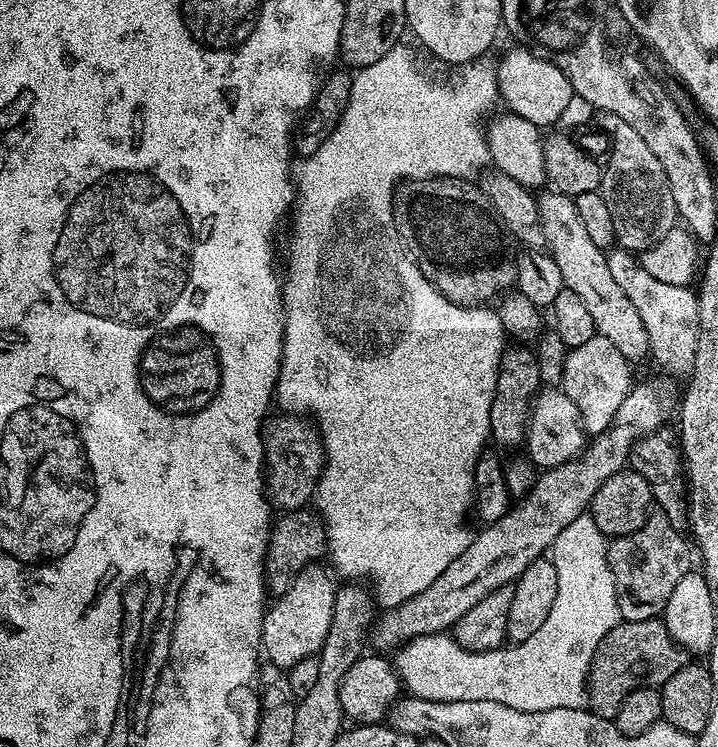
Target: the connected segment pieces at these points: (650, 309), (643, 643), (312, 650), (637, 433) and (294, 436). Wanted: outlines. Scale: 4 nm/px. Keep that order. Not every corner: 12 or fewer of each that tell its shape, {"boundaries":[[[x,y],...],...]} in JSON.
{"boundaries":[[[612,250],[610,274],[646,326],[661,373],[687,377],[697,293]],[[663,619],[615,624],[588,671],[587,707],[615,721],[686,656]],[[304,568],[264,613],[260,647],[287,670],[330,634],[335,579]],[[633,383],[614,422],[481,527],[422,594],[377,615],[373,649],[447,633],[507,588],[625,471],[678,404]],[[311,419],[260,426],[264,486],[288,513],[315,497],[326,457]]]}

